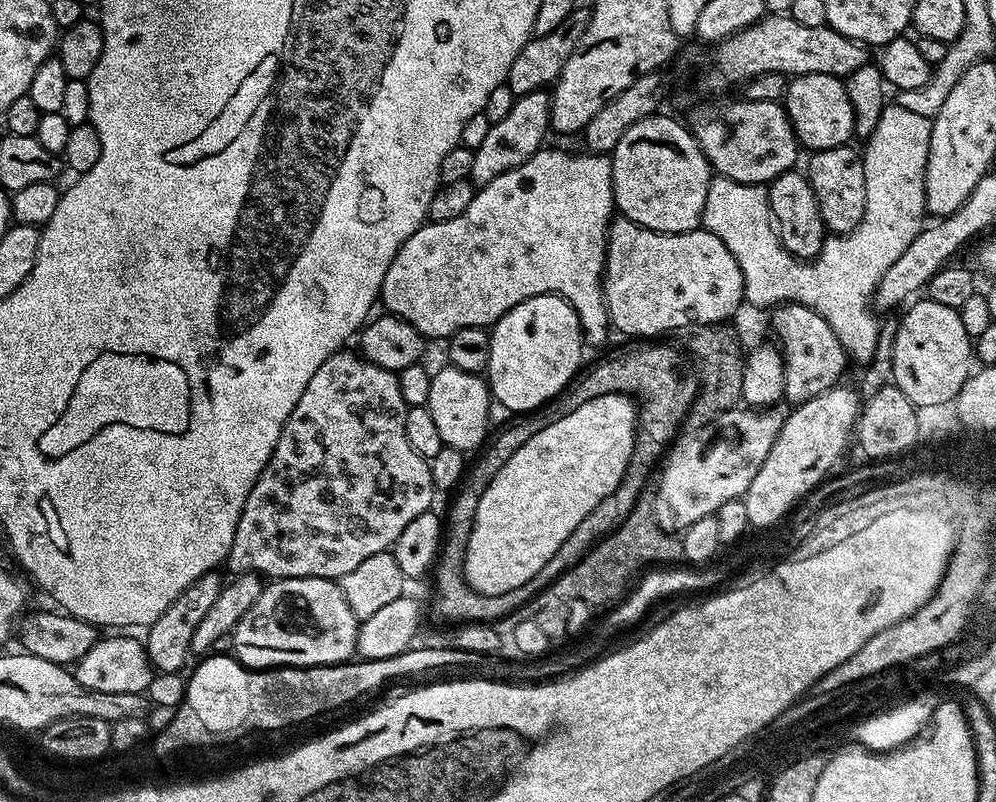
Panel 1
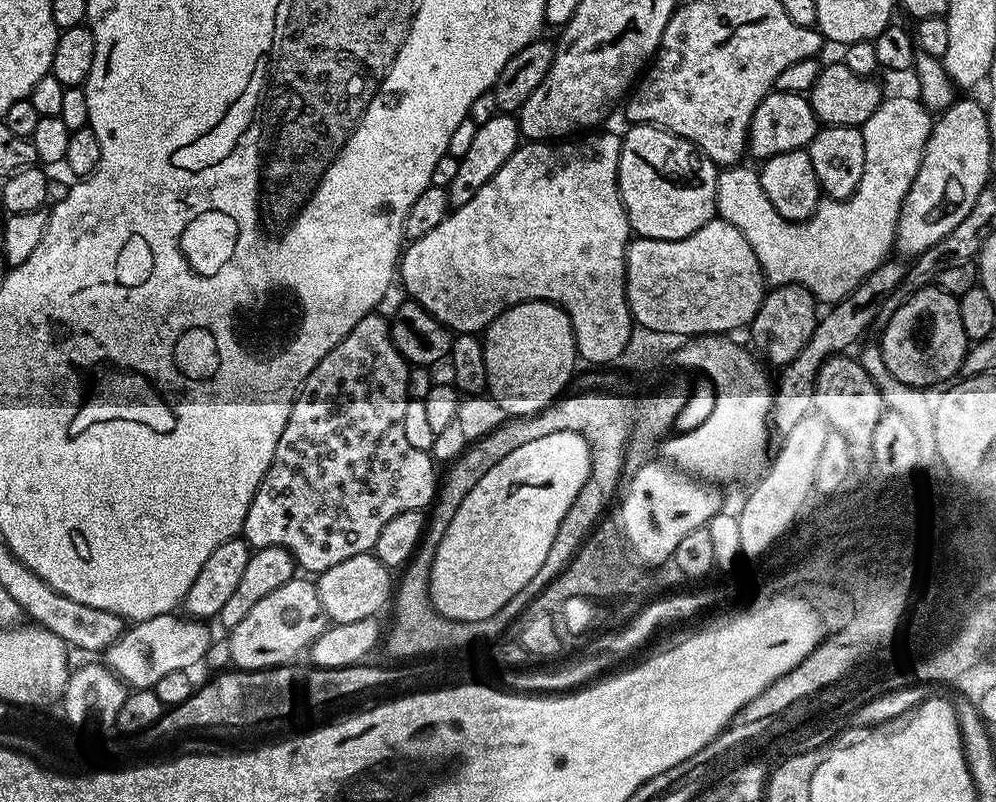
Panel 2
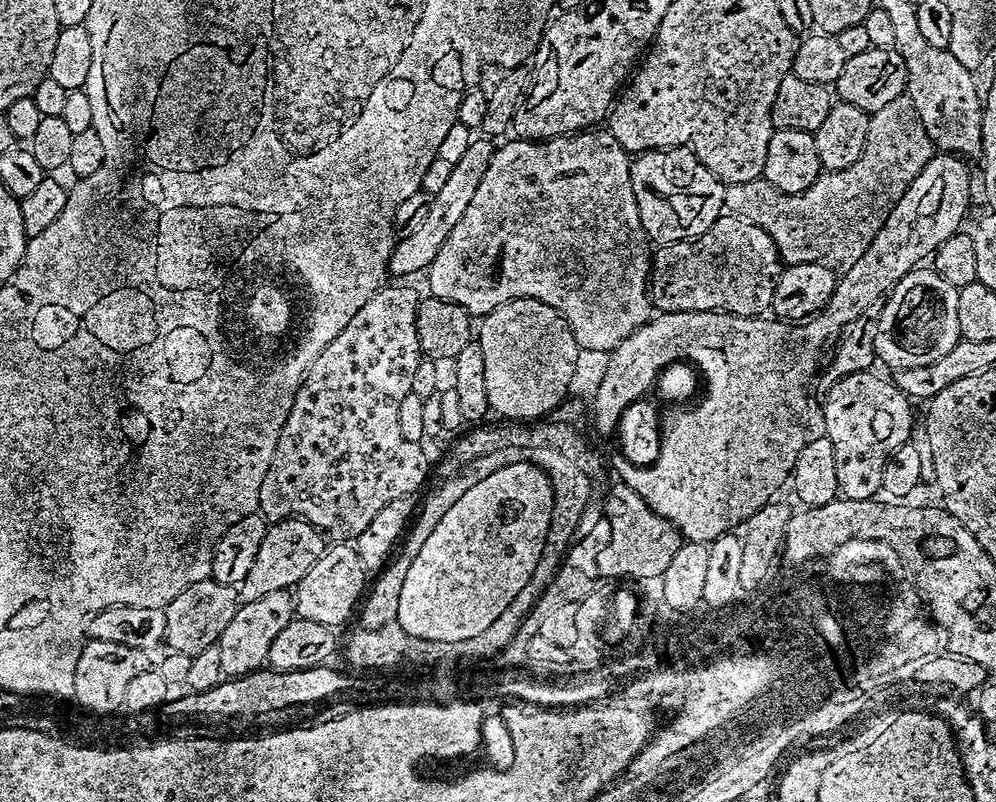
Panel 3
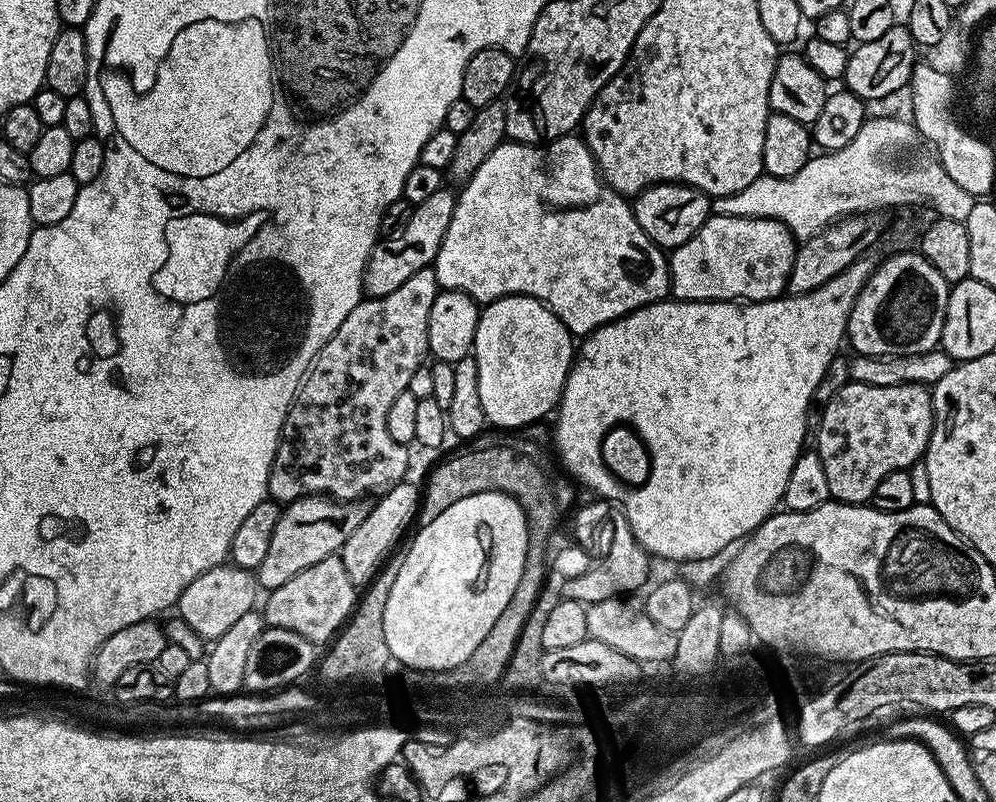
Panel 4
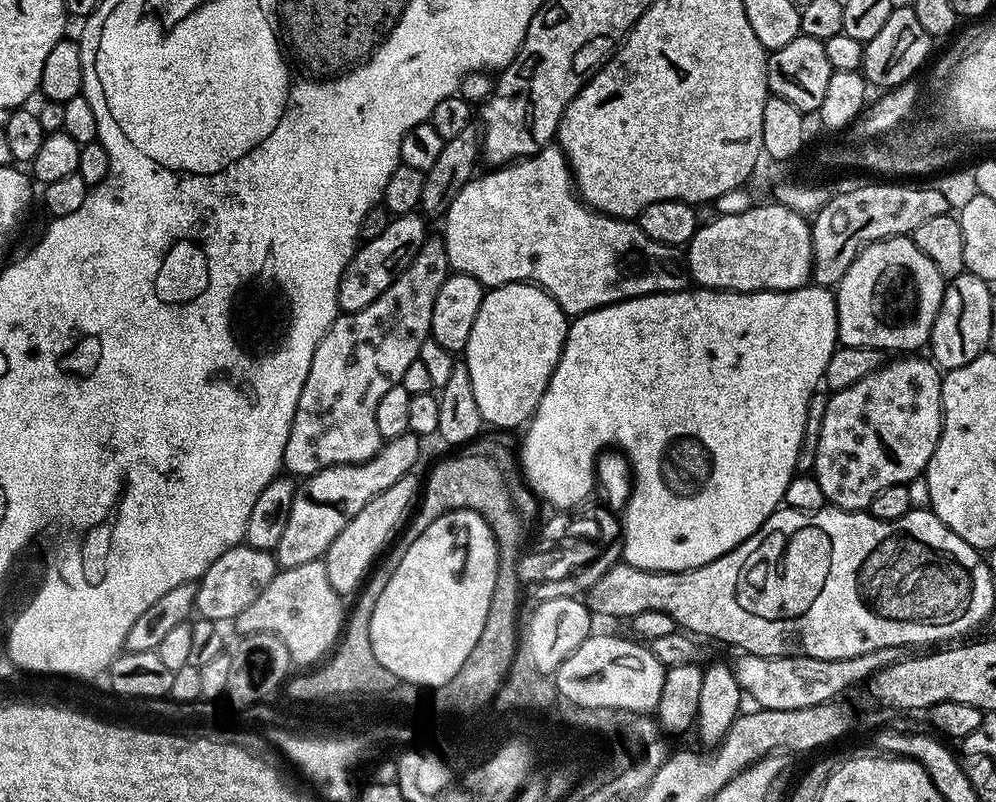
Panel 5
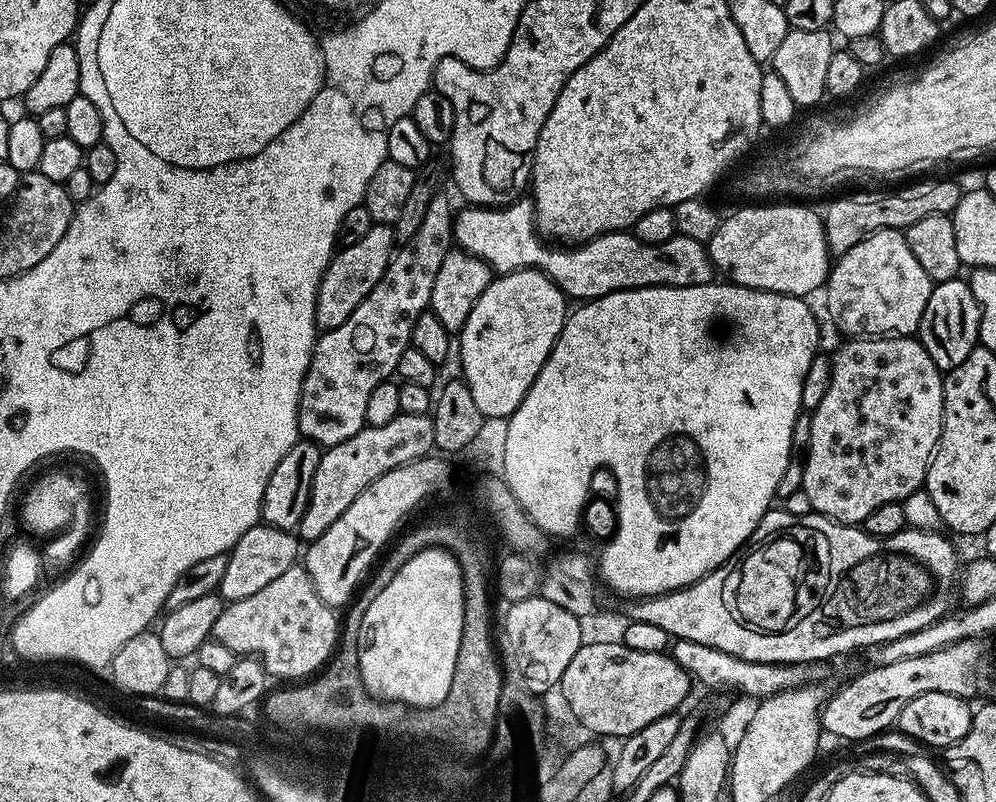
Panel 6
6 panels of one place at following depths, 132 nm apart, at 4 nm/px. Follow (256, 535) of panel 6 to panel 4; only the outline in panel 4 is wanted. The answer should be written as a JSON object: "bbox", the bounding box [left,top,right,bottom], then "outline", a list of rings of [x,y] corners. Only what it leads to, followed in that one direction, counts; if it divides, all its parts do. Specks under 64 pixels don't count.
{"bbox":[178,562,258,642],"outline":[[[225,562],[206,570],[206,574],[194,578],[194,582],[186,586],[178,601],[178,616],[205,641],[211,642],[226,634],[226,630],[230,630],[230,626],[234,626],[242,614],[253,611],[256,592],[258,585],[249,569],[237,568],[235,564]]]}

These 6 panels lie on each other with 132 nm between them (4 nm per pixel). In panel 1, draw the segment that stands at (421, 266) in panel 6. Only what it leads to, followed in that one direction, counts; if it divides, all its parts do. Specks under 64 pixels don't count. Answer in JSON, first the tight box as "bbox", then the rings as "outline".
{"bbox":[226,351,438,581],"outline":[[[338,351],[330,358],[326,358],[322,366],[318,366],[314,378],[306,382],[306,390],[302,390],[298,406],[294,406],[290,418],[286,418],[286,426],[282,426],[282,434],[270,454],[270,462],[266,462],[258,482],[254,482],[246,498],[246,506],[242,506],[238,526],[234,530],[234,542],[226,553],[226,564],[233,568],[231,570],[233,573],[255,572],[264,578],[281,580],[313,576],[339,581],[340,577],[350,574],[350,570],[355,570],[361,562],[366,562],[366,558],[374,558],[374,554],[389,551],[396,543],[398,534],[402,534],[402,530],[406,530],[406,526],[410,526],[410,522],[414,522],[418,514],[433,507],[432,499],[437,499],[438,493],[428,469],[429,461],[423,460],[406,438],[406,414],[409,406],[402,398],[402,390],[398,390],[396,373],[382,366],[374,366],[372,362],[365,360],[359,351],[348,351]]]}

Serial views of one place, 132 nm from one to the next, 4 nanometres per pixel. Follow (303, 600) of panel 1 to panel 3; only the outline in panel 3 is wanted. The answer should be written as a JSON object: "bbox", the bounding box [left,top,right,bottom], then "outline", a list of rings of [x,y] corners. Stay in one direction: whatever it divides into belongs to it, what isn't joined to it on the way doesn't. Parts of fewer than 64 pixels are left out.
{"bbox":[214,591,294,677],"outline":[[[291,591],[275,592],[274,594],[266,594],[266,598],[254,598],[254,602],[243,602],[237,607],[234,618],[230,618],[230,622],[226,626],[226,630],[222,630],[219,640],[216,641],[214,647],[218,650],[220,661],[222,661],[222,670],[225,677],[245,676],[247,672],[255,672],[265,667],[268,655],[270,654],[270,646],[274,643],[274,638],[294,619],[294,596]]]}

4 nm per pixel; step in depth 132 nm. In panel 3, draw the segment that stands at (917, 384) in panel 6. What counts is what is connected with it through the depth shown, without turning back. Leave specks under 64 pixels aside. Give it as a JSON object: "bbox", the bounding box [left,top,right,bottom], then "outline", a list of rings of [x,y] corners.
{"bbox":[822,370,913,500],"outline":[[[869,370],[850,374],[850,378],[842,378],[822,398],[824,404],[823,435],[830,440],[834,450],[834,467],[837,474],[837,490],[845,500],[871,500],[882,486],[882,466],[886,466],[888,456],[898,450],[898,446],[909,443],[913,439],[912,408],[913,401],[908,399],[902,390],[891,379],[883,380]]]}

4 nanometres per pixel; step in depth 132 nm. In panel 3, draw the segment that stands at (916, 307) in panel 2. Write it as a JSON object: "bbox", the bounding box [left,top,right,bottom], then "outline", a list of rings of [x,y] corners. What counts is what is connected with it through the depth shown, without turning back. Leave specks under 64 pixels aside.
{"bbox":[874,266,961,370],"outline":[[[928,266],[915,268],[897,282],[883,297],[880,314],[874,320],[876,359],[881,365],[889,364],[892,370],[938,362],[961,338],[958,289],[938,278]]]}

